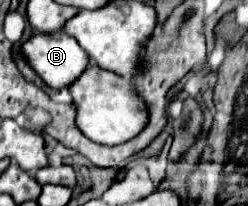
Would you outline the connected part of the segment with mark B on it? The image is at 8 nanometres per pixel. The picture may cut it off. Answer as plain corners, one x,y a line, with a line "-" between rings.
61,30
49,34
33,34
29,40
21,44
21,54
27,60
27,64
41,76
41,80
57,90
65,88
71,80
75,80
75,76
79,76
79,72
83,72
83,68
89,64
89,58
81,50
81,46

